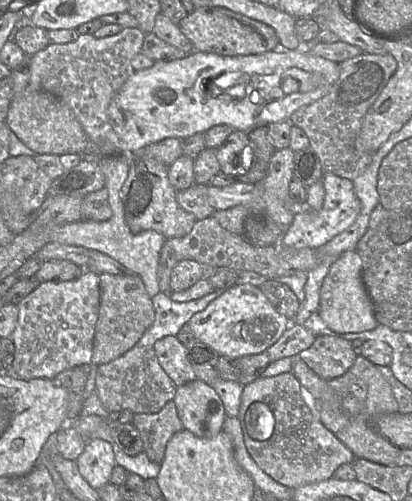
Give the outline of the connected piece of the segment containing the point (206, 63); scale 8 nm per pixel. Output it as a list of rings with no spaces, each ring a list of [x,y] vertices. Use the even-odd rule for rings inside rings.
[[[276,49],[247,56],[220,56],[193,51],[182,59],[156,61],[150,68],[135,71],[110,102],[108,117],[117,135],[127,145],[128,152],[136,151],[166,138],[186,139],[196,133],[205,133],[211,127],[220,124],[226,124],[235,130],[248,133],[258,127],[288,121],[298,109],[324,97],[338,79],[339,74],[338,63],[302,50]],[[290,67],[320,73],[323,75],[322,83],[310,92],[298,92],[298,82],[292,78],[288,80],[285,75],[286,69]],[[229,75],[237,75],[246,79],[267,76],[268,80],[262,91],[248,88],[245,92],[238,93],[236,88],[226,80]],[[212,81],[223,90],[221,95],[213,96],[209,93],[207,85]]]

